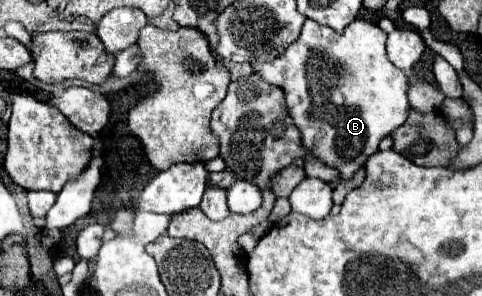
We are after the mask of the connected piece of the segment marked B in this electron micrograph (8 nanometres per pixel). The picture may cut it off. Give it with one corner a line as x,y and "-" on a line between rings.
307,20
303,24
301,38
285,50
285,56
265,64
253,64
253,70
269,84
283,88
289,114
301,130
301,138
311,154
321,158
325,164
339,168
341,178
351,178
355,170
359,170
367,158
377,152
379,142
407,120
407,76
385,56
385,40
387,34
367,20
351,22
343,34

